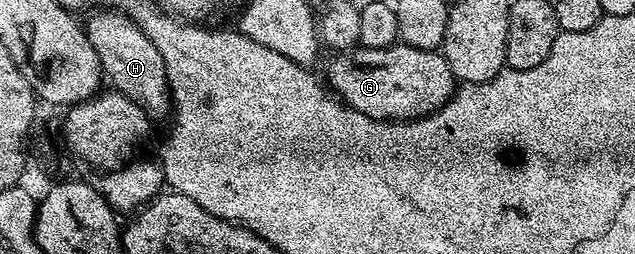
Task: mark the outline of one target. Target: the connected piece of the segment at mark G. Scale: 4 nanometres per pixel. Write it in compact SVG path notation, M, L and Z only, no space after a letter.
M404 43L382 49L354 48L341 51L329 61L327 85L355 111L380 121L414 121L443 107L453 96L455 78L440 52Z

